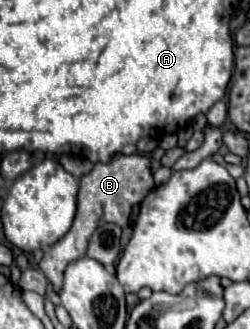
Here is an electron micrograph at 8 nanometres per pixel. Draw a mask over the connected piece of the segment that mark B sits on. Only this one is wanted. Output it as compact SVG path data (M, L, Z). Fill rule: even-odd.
M115 153L109 163L97 163L91 169L91 173L81 177L79 195L77 195L77 215L75 215L73 227L61 241L57 241L57 245L51 247L51 251L45 253L45 257L39 263L39 269L55 285L55 291L61 289L65 267L71 261L77 261L85 255L87 241L89 241L93 229L97 229L97 225L103 225L109 221L117 223L119 227L125 227L129 221L129 215L131 215L131 207L135 203L141 203L143 197L153 187L155 187L155 183L153 183L153 173L151 173L151 161L149 161L149 157L139 155L139 153L133 153L133 155Z

